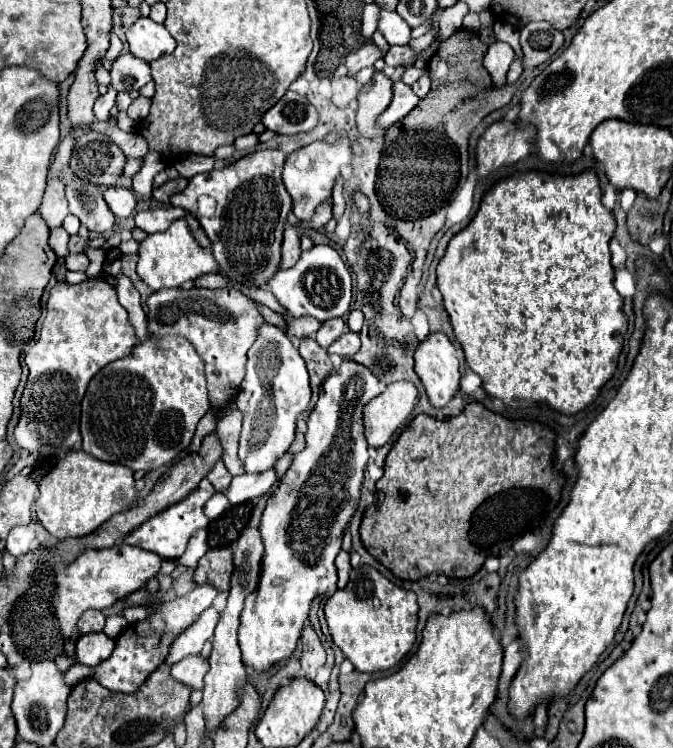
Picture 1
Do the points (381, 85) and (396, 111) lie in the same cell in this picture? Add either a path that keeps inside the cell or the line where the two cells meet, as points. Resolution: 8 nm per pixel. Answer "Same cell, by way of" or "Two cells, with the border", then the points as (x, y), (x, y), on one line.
Two cells, with the border (383, 132), (382, 129), (378, 127), (376, 121), (377, 118), (389, 107), (389, 104), (391, 103), (392, 87), (394, 83)

